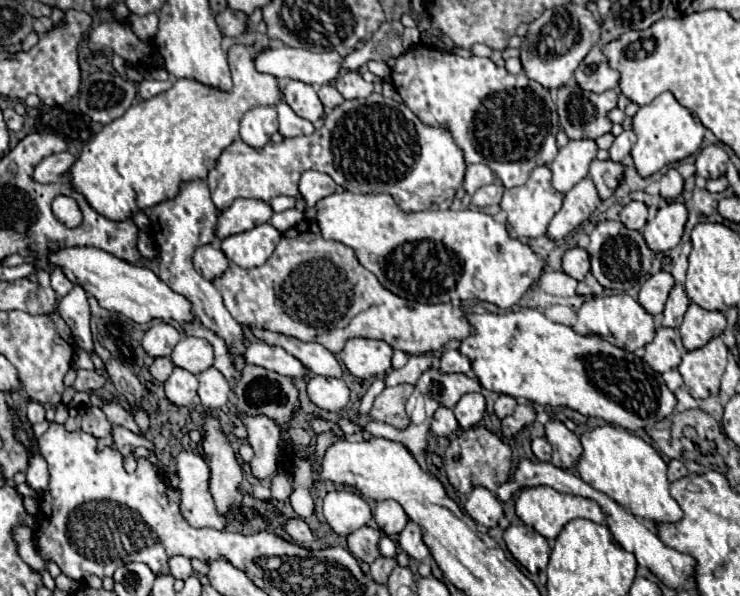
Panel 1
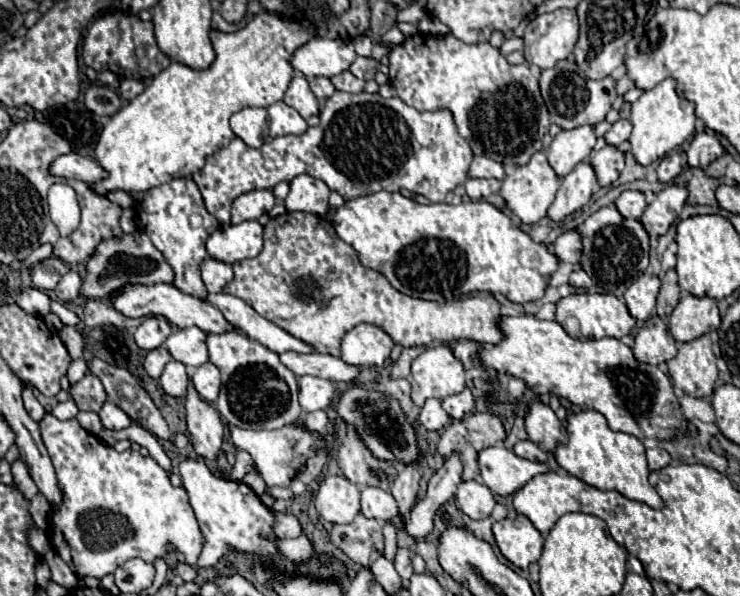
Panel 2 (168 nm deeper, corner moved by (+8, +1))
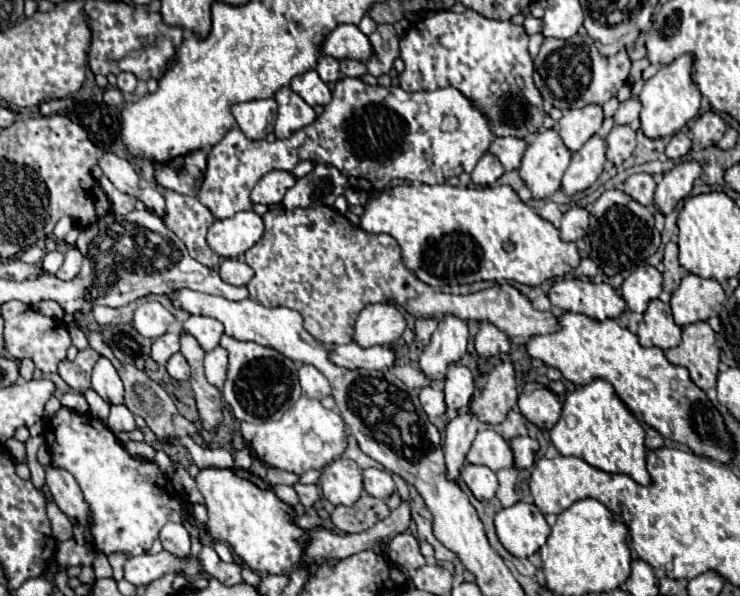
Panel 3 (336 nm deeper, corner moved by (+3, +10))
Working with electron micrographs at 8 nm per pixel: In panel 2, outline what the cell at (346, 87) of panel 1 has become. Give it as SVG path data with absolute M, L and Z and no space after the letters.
M343 71L335 77L331 77L331 83L335 85L337 91L345 91L345 93L359 93L365 89L365 81L355 79L355 75L351 75L351 71Z

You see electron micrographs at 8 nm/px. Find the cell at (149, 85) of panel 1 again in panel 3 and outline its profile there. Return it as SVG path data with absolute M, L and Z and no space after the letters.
M120 72L118 74L118 88L124 94L132 94L136 90L136 84L138 84L138 80L136 80L134 74L130 74L130 72Z

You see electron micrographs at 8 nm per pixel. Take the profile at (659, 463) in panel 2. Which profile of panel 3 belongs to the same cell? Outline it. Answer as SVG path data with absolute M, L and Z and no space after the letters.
M646 426L646 448L648 450L654 450L654 448L660 448L664 444L664 438L650 426Z

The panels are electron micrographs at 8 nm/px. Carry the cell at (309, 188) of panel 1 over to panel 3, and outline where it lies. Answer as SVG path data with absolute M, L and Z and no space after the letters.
M318 164L308 176L298 178L284 200L284 208L314 208L314 206L332 206L338 196L348 188L348 178L334 166Z

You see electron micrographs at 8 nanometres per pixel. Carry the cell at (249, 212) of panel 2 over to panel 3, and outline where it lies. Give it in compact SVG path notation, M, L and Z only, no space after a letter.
M272 170L268 172L252 190L250 198L254 204L280 204L286 190L296 184L296 178L292 172L286 170Z

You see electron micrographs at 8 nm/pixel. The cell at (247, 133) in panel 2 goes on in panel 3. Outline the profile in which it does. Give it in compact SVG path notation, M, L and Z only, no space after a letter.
M274 98L250 100L250 102L240 102L232 106L232 114L240 130L244 132L246 138L252 138L252 140L266 138L268 116L276 113L277 103Z

